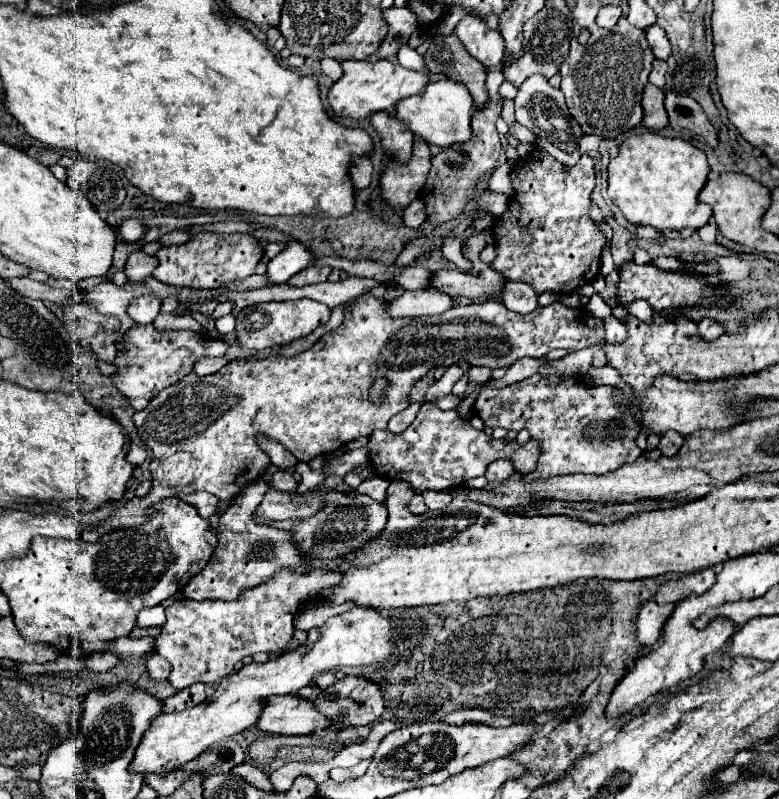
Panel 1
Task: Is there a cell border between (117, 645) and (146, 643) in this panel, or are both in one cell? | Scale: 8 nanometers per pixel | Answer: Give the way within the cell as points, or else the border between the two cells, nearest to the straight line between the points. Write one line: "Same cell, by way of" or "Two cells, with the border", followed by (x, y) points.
Same cell, by way of (131, 645)

